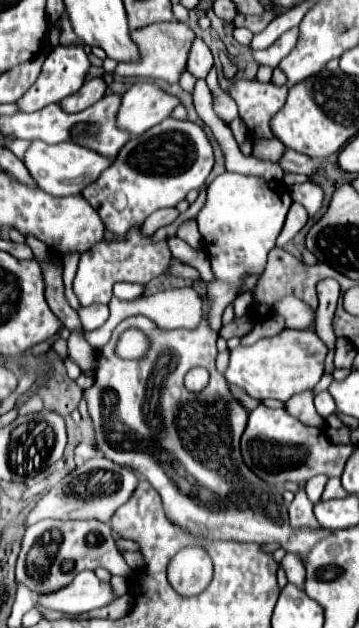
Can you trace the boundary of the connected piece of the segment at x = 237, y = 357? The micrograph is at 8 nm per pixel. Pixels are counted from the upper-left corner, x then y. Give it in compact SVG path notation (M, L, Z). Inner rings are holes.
M285 329L275 337L259 339L251 347L239 345L237 349L233 349L225 379L227 383L245 389L245 393L257 401L277 399L285 403L293 395L309 391L319 383L323 375L325 355L327 355L327 347L317 337L317 333Z

